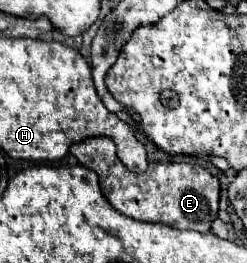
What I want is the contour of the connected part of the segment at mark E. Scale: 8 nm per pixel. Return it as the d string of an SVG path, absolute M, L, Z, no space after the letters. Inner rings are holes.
M98 136L78 142L70 148L70 152L78 158L78 162L90 170L94 170L100 178L100 188L110 204L134 218L144 222L162 222L180 230L196 230L210 232L212 220L218 216L218 198L220 184L218 180L196 164L160 164L150 162L148 170L142 174L132 174L124 168L124 164L116 156L116 146L110 138Z

